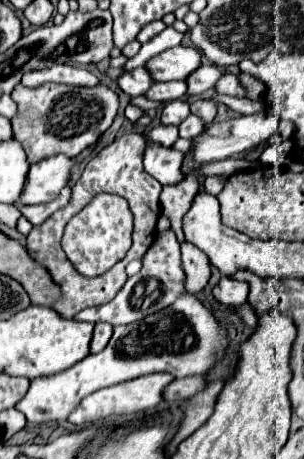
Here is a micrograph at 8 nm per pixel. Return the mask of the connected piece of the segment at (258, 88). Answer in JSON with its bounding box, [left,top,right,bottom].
[238,74,266,100]

